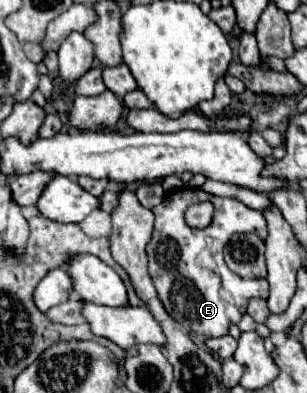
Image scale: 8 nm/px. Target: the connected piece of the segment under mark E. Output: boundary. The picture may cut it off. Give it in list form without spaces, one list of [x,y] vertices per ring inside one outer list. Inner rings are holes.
[[[181,188],[165,194],[163,202],[153,208],[155,230],[147,244],[149,276],[157,288],[157,296],[165,310],[187,330],[205,334],[207,338],[221,338],[229,334],[231,324],[239,324],[251,298],[267,298],[267,280],[245,280],[233,274],[223,262],[223,248],[233,234],[254,233],[267,238],[267,222],[261,212],[247,208],[239,200],[219,198],[201,188]],[[211,200],[215,206],[213,222],[205,228],[189,228],[185,224],[185,210],[195,202]]]

